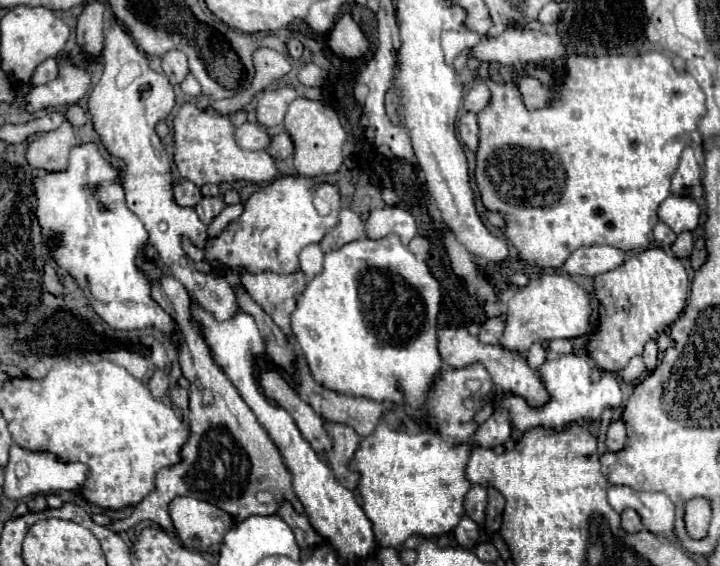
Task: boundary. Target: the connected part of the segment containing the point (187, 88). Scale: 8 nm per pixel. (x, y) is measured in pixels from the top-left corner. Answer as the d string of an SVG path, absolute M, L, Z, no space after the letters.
M191 73L186 76L185 80L180 84L180 87L184 93L192 97L201 94L201 86Z

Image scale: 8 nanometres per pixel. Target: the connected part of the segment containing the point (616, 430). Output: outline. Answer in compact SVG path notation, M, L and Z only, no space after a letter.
M616 419L608 425L608 433L606 433L606 449L608 451L620 451L626 443L626 427L622 423L622 419Z

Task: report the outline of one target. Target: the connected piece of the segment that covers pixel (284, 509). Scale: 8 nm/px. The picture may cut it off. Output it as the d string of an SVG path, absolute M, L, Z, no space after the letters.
M284 503L280 509L278 509L278 515L292 527L294 535L296 535L296 541L300 547L314 547L314 545L322 545L326 543L318 533L316 529L310 525L308 517L306 515L298 515L290 503Z

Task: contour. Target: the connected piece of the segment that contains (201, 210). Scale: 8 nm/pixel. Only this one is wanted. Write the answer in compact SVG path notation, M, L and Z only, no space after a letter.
M202 197L200 203L196 205L196 213L200 215L200 221L204 225L210 225L224 207L226 207L226 203L220 197Z

